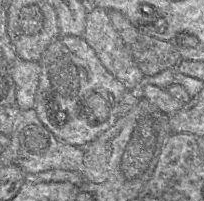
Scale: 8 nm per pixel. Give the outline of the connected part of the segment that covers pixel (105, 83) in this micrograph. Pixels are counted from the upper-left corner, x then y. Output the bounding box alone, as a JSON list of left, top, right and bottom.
[34,36,129,147]

